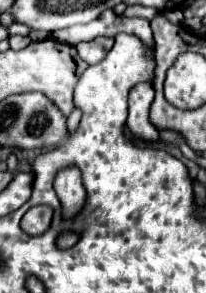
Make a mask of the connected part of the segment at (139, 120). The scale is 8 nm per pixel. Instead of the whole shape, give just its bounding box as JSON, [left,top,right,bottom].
[127,83,159,141]

